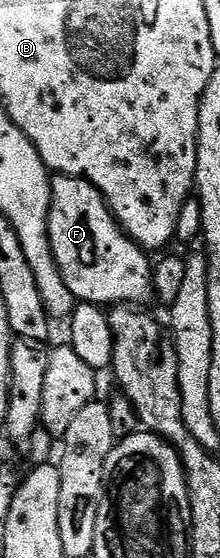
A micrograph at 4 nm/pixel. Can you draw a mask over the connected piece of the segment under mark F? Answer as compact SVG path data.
M60 173L52 176L49 185L49 244L53 250L53 256L57 262L59 273L63 277L63 281L67 285L67 289L71 289L74 300L83 303L95 303L98 305L145 305L145 302L153 295L153 267L149 264L150 256L140 247L139 244L134 243L128 235L121 229L120 223L113 217L112 211L105 203L105 199L101 194L93 188L92 183L88 183L86 179L76 179L70 175L62 175Z

